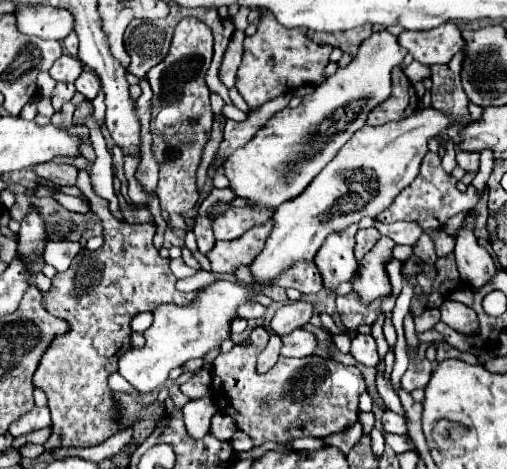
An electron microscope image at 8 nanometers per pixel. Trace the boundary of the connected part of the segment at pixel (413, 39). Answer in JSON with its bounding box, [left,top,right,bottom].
[399,22,465,64]

